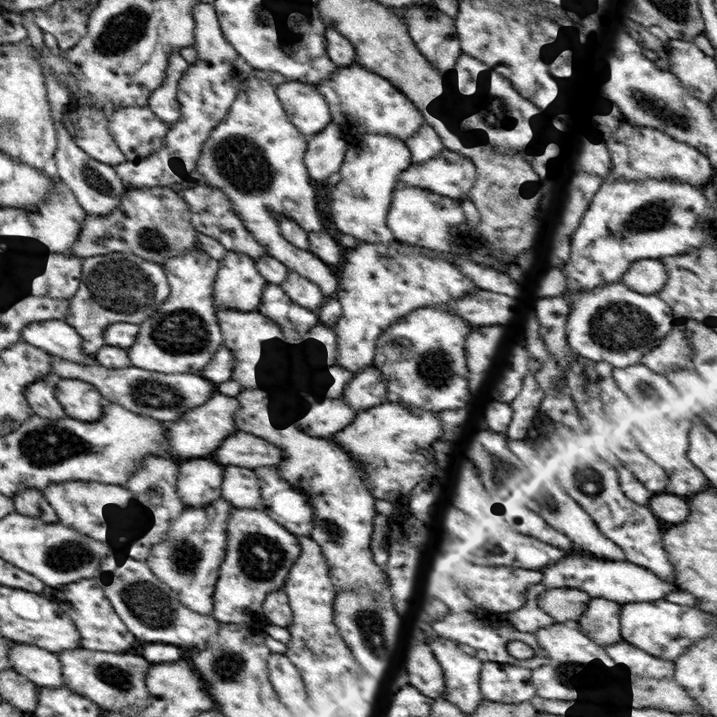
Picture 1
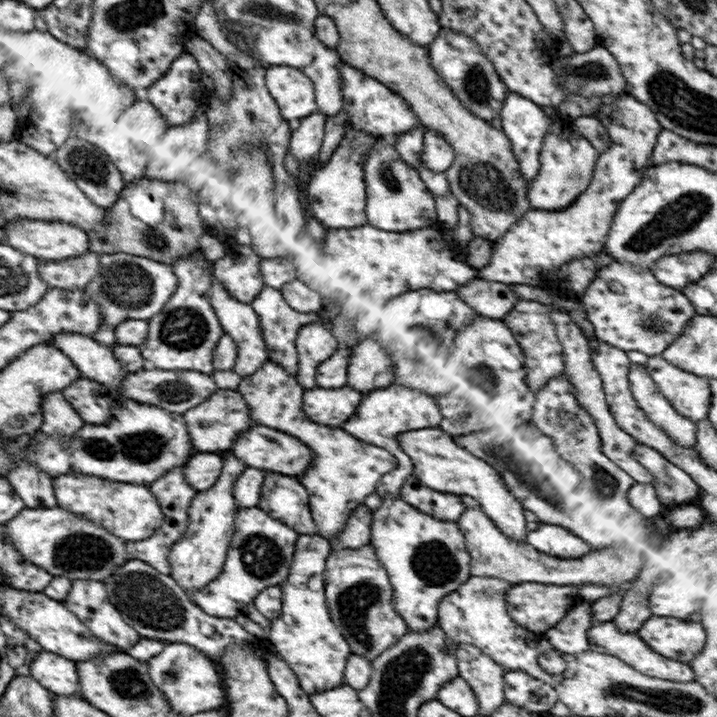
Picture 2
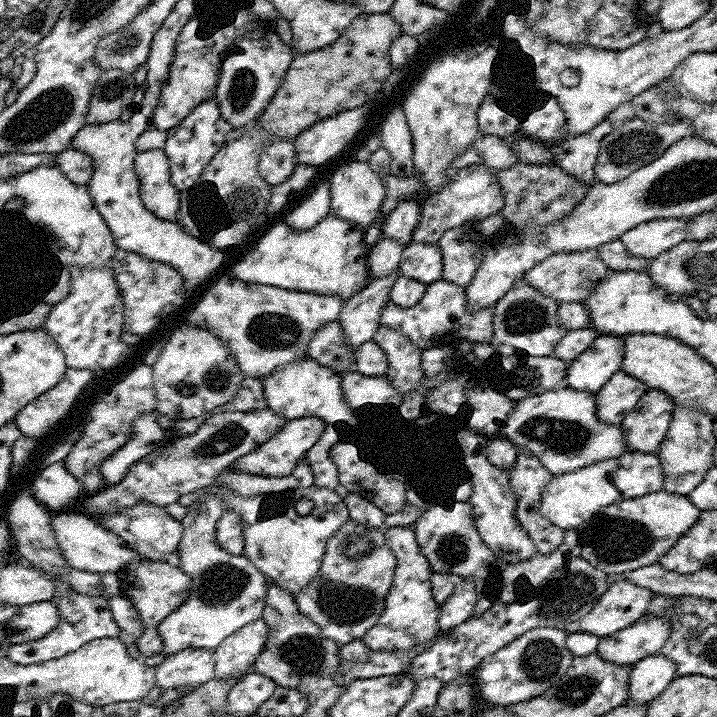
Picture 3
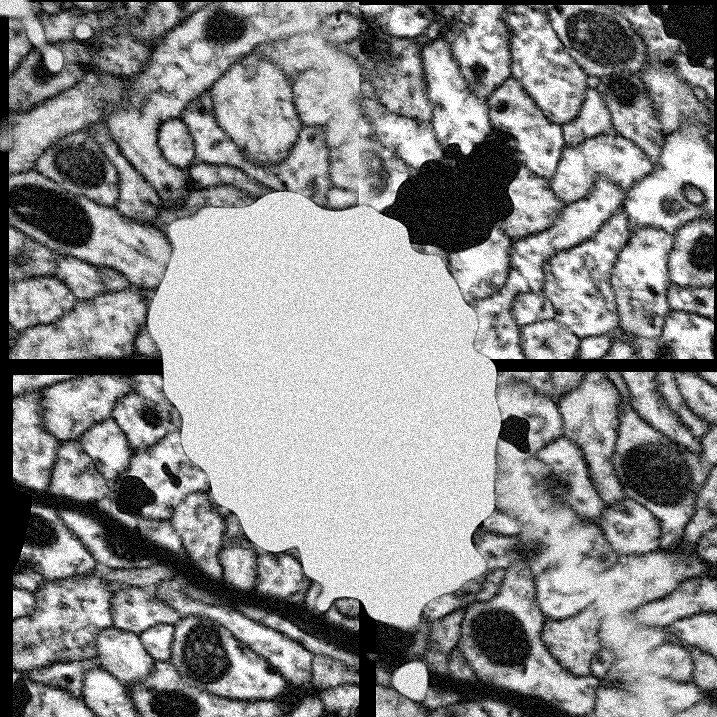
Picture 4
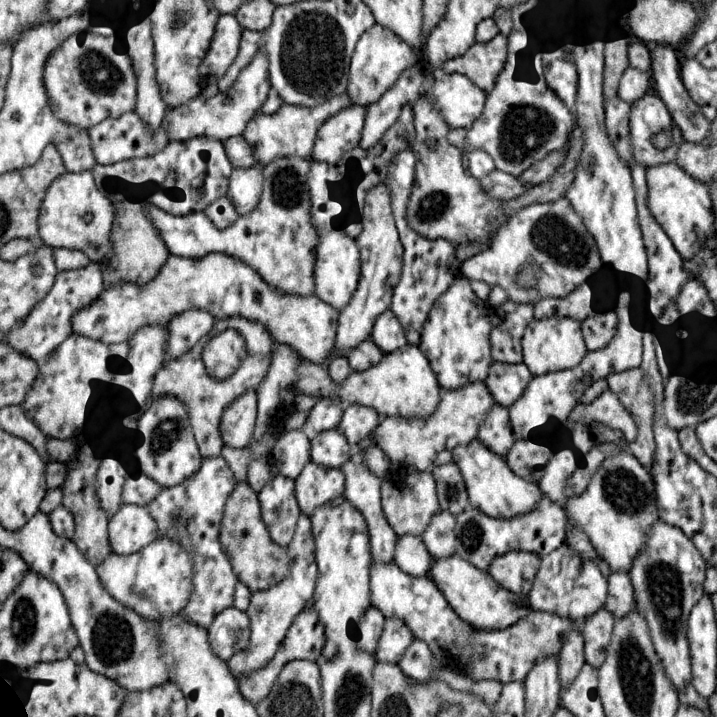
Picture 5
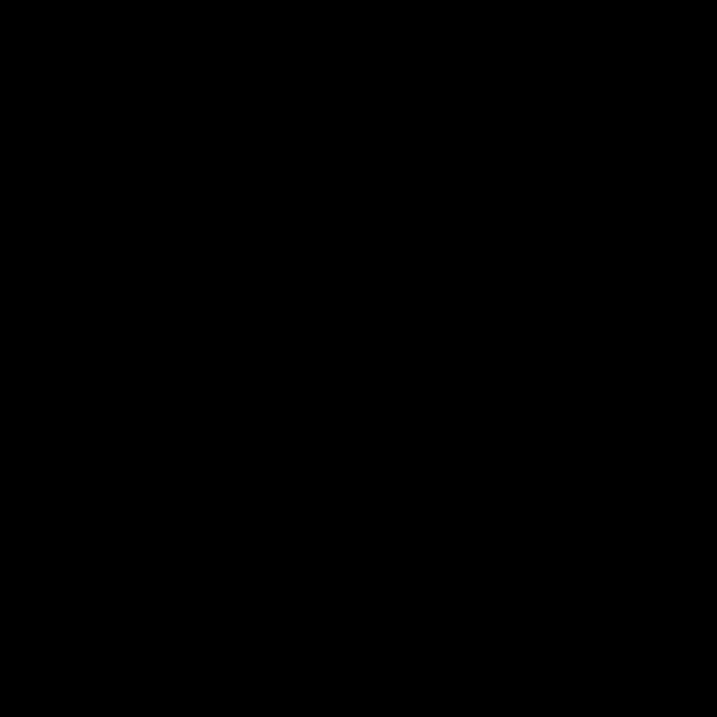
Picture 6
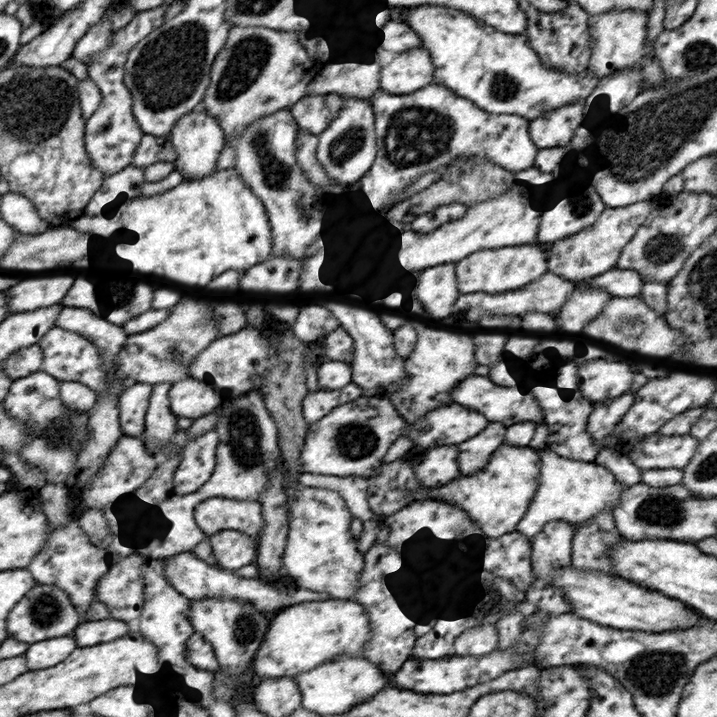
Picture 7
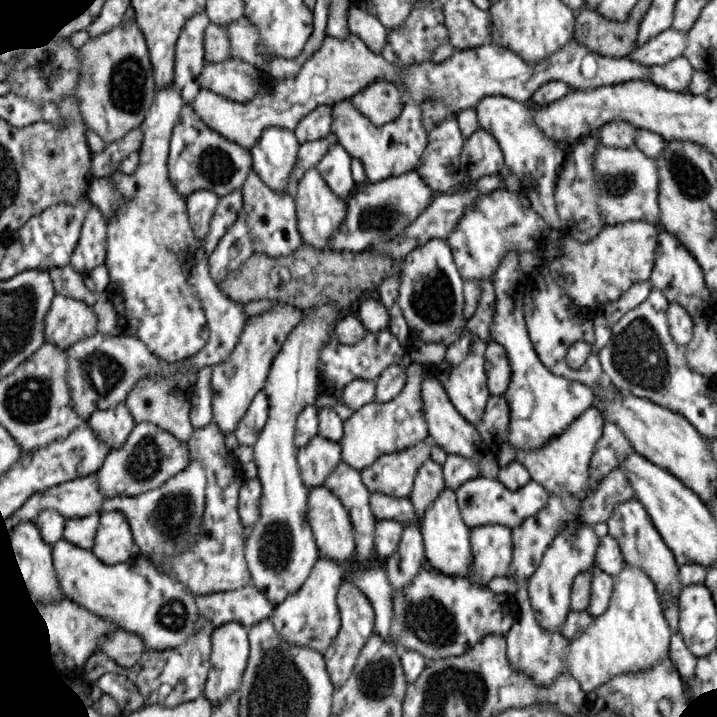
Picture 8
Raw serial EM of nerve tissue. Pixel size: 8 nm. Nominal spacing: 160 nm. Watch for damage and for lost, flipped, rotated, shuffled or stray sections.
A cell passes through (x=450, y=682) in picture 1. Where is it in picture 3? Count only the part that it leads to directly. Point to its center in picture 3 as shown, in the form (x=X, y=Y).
(x=233, y=657)

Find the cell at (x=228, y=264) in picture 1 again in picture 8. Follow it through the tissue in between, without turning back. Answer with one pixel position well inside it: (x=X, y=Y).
(x=319, y=454)

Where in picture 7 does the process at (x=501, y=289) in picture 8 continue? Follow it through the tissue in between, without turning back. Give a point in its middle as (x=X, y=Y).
(x=496, y=498)

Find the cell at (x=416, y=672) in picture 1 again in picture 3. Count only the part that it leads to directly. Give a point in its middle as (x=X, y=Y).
(x=246, y=695)

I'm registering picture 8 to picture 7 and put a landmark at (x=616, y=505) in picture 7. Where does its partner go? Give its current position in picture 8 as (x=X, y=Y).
(x=618, y=515)

